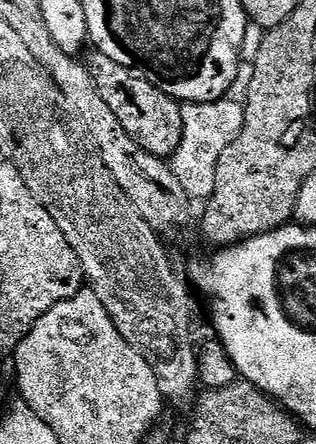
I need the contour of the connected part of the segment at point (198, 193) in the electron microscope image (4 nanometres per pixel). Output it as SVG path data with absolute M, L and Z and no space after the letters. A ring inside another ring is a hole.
M225 96L212 103L185 102L181 105L182 140L172 153L170 165L174 176L178 176L178 184L187 192L189 199L206 200L214 192L214 176L218 176L218 160L222 152L230 148L230 144L242 132L244 108L232 96Z

